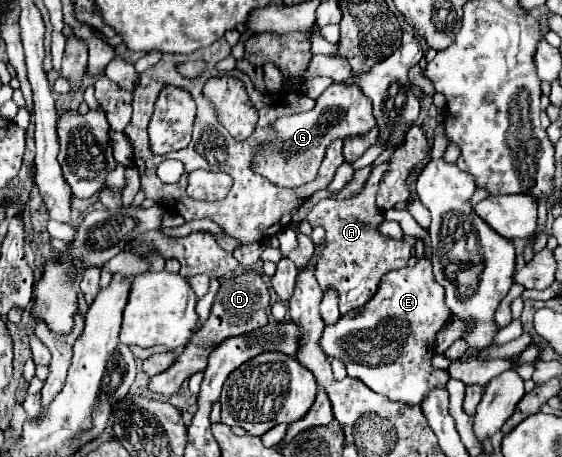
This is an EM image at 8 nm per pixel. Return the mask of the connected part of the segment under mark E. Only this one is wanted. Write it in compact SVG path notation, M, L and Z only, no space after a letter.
M419 259L415 267L403 267L383 275L377 293L359 309L345 313L335 325L325 327L321 347L329 357L341 359L347 375L361 379L369 389L401 401L419 405L431 387L445 387L449 371L433 369L431 357L435 335L451 317L443 303L443 287L435 283L431 261Z

